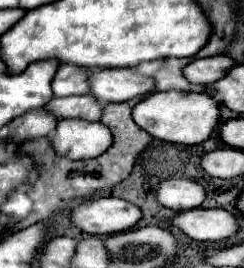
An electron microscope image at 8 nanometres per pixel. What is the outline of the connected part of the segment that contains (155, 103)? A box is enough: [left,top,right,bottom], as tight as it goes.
[132,90,220,146]

